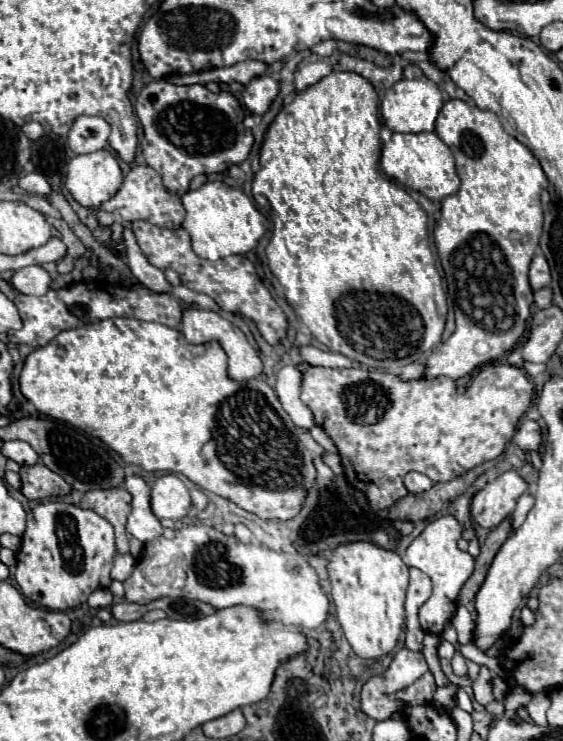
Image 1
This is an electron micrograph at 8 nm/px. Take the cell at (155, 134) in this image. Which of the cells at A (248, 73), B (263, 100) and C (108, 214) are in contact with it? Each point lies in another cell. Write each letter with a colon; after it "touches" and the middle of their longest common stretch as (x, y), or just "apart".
A: touches (185, 85)
B: touches (242, 105)
C: touches (162, 180)

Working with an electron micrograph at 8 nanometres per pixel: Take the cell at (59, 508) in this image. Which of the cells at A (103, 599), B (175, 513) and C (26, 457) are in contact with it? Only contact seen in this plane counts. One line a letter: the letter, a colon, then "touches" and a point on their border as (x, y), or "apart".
A: touches (95, 590)
B: apart
C: apart

